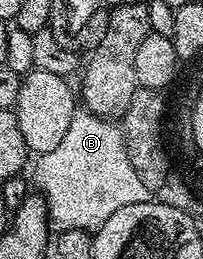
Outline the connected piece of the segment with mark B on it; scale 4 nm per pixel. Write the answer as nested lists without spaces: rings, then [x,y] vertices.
[[[77,111],[70,119],[70,128],[54,151],[35,158],[34,185],[48,208],[48,220],[57,230],[85,229],[95,231],[122,207],[146,203],[150,193],[138,179],[127,155],[123,130],[115,120],[87,111]]]

